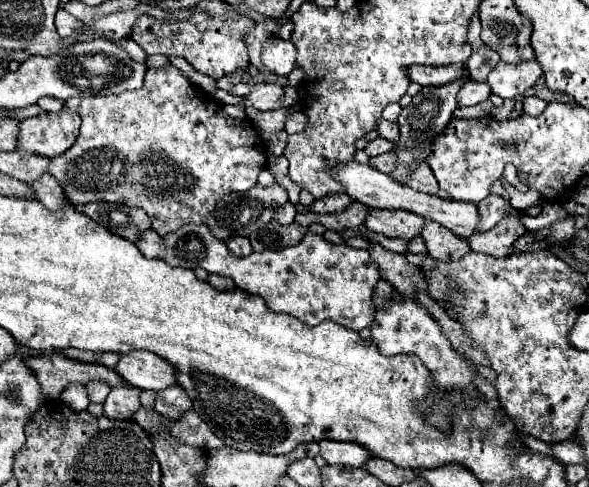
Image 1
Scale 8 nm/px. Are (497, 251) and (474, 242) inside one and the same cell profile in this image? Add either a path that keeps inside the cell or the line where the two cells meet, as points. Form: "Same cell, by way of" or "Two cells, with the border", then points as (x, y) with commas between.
Same cell, by way of (486, 242)

